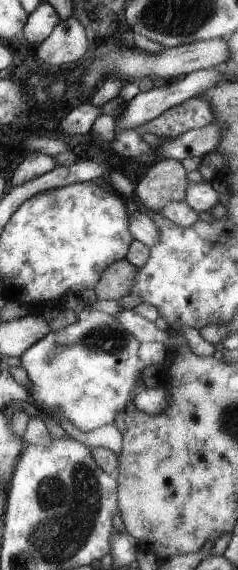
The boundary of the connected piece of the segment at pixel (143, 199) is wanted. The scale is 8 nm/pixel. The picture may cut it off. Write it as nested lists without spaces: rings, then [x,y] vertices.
[[[162,157],[150,165],[148,172],[146,172],[144,178],[140,180],[140,183],[135,188],[133,198],[143,209],[161,212],[169,202],[185,200],[185,190],[190,183],[186,175],[187,172],[181,161]]]

